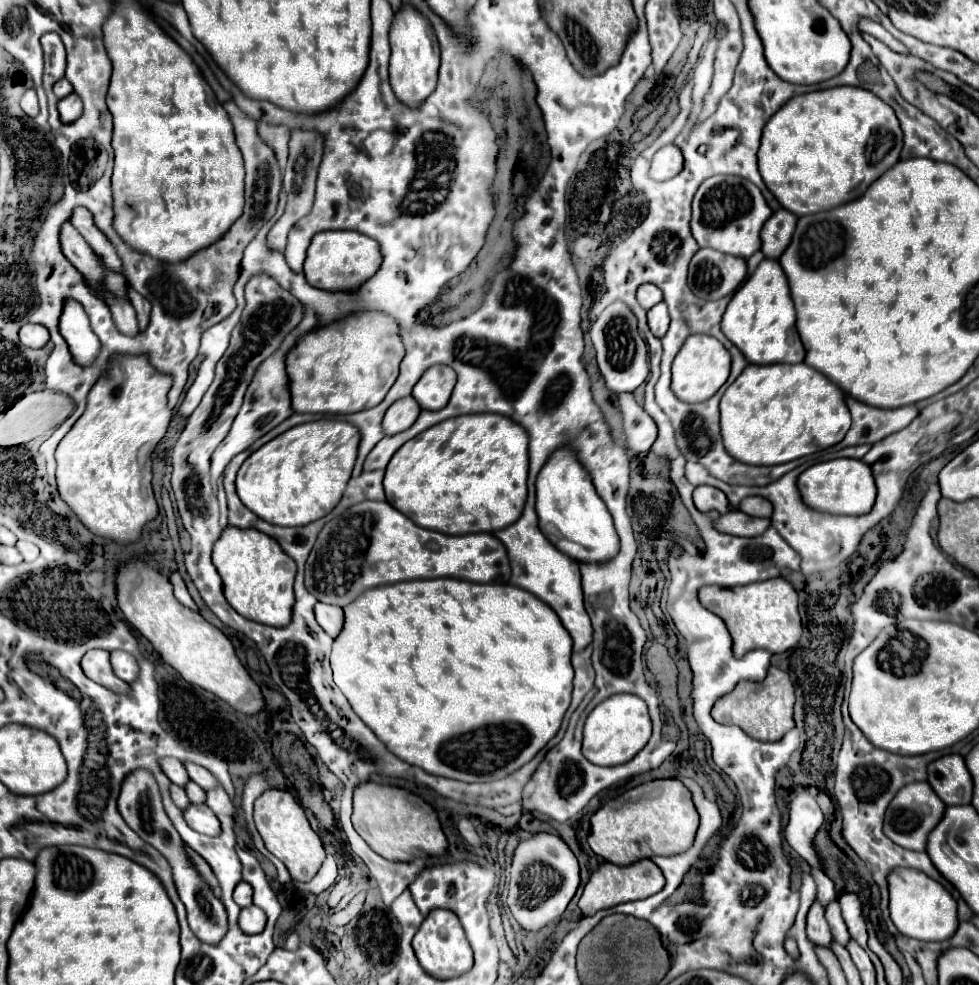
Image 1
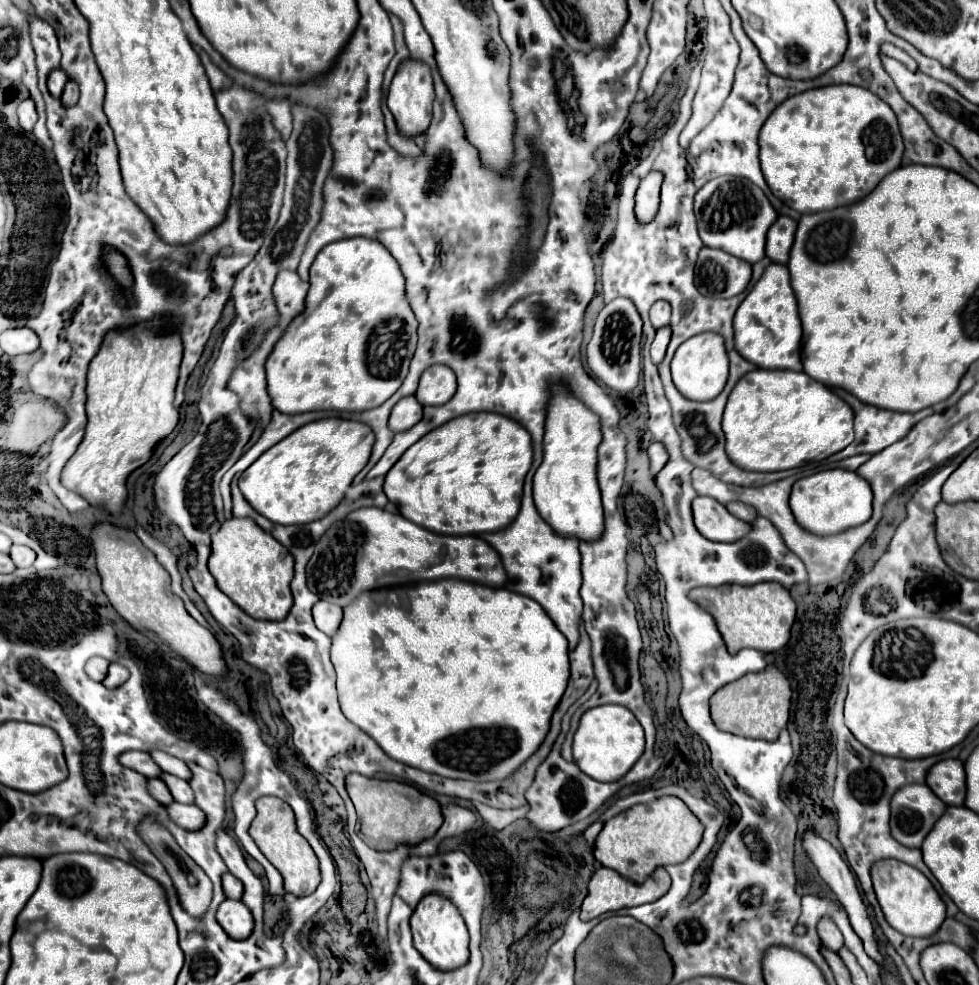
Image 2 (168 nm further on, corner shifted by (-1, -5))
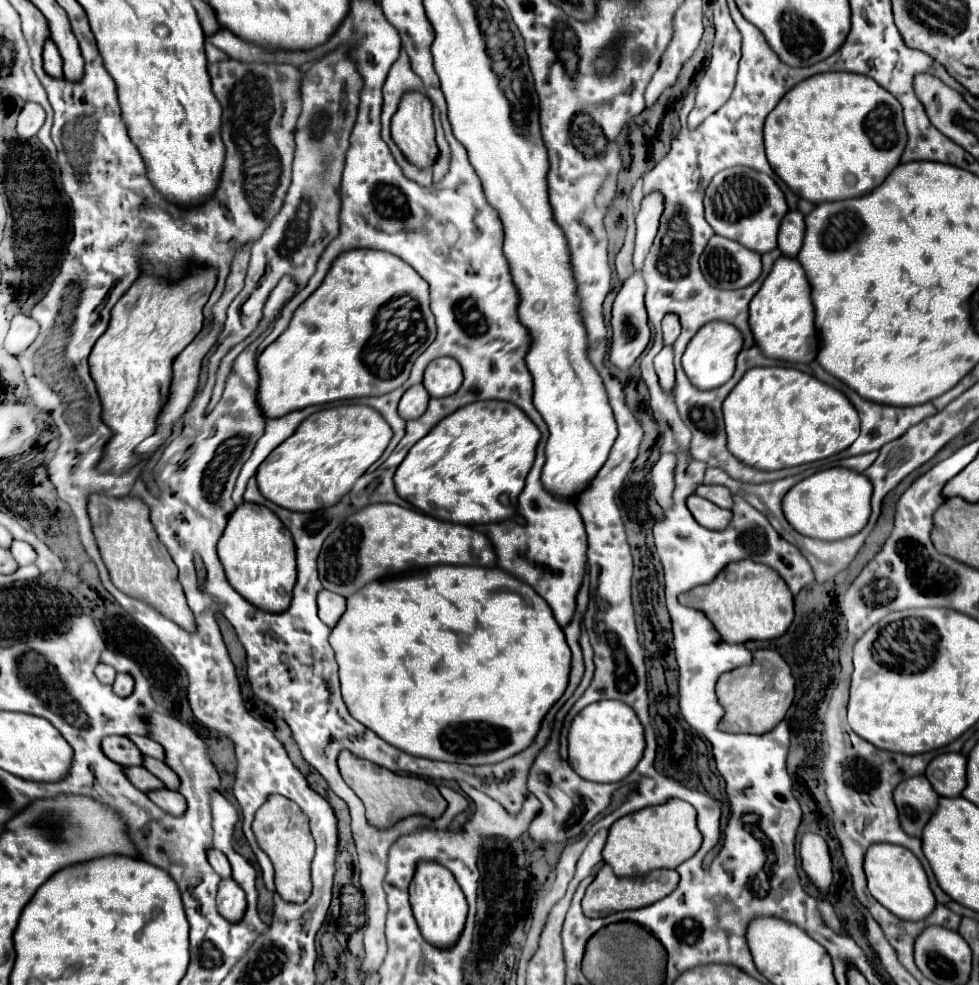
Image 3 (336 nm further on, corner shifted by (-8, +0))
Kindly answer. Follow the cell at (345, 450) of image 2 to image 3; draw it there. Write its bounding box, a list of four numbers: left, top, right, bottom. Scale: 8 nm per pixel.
[256,404,392,512]

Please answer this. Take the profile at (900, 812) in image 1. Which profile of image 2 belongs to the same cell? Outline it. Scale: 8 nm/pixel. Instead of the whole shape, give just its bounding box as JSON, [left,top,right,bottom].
[891,785,947,849]

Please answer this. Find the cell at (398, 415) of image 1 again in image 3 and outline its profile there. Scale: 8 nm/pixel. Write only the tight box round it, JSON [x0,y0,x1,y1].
[398,384,430,420]

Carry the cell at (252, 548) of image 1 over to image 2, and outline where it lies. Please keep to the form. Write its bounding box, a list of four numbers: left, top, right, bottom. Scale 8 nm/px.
[209,519,293,621]

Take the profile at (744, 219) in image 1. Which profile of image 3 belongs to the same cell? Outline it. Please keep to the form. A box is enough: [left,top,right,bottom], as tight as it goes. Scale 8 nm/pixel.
[704,166,788,254]

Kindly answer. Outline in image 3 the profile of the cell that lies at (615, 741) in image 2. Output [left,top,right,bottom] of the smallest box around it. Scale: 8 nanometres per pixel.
[568,700,644,782]

